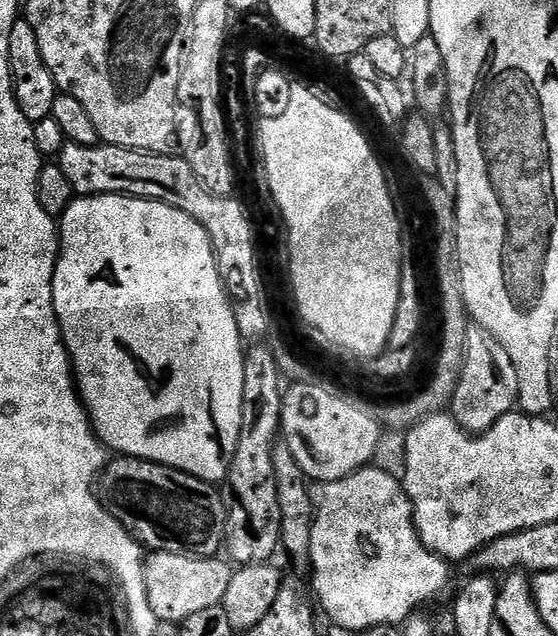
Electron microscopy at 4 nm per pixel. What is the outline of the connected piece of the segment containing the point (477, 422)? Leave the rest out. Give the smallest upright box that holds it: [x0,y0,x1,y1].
[451,328,519,435]

